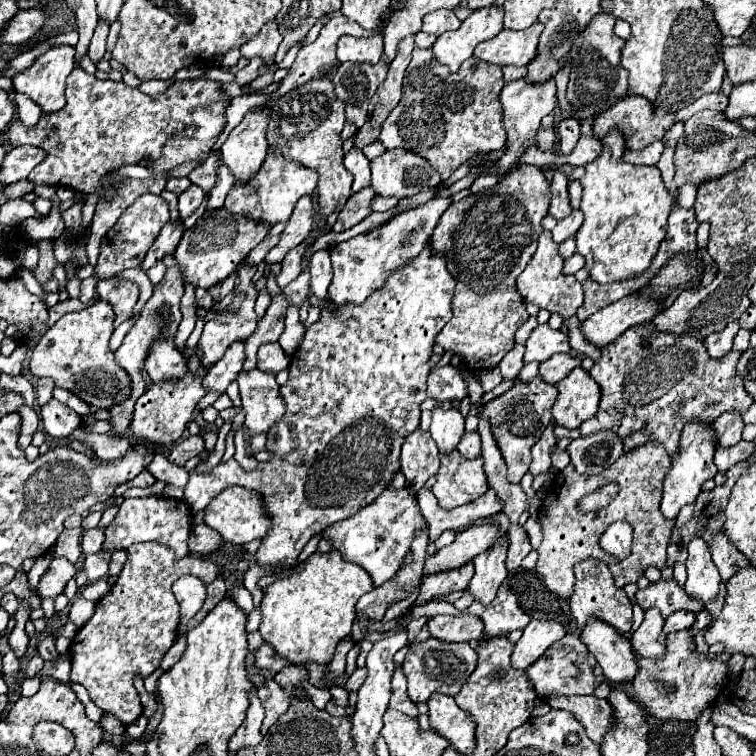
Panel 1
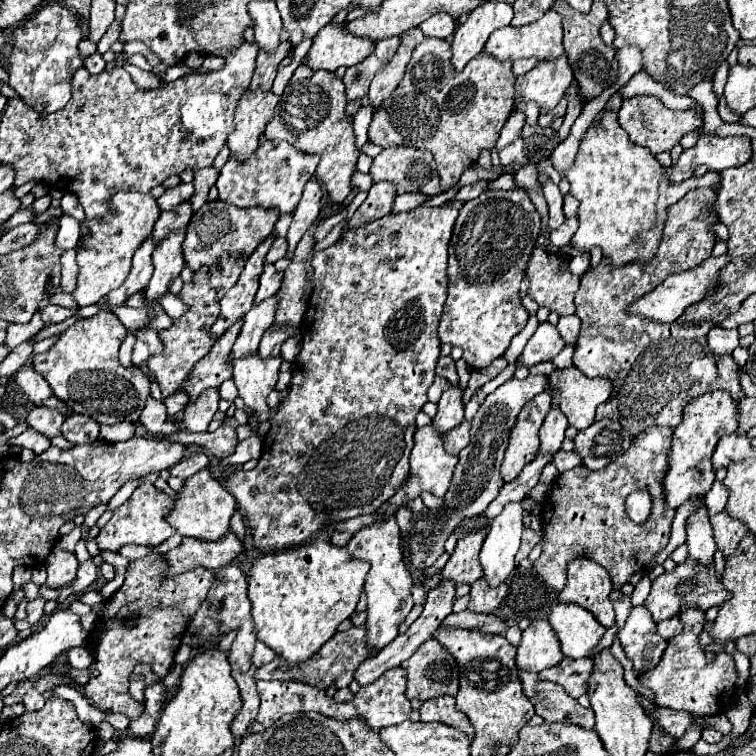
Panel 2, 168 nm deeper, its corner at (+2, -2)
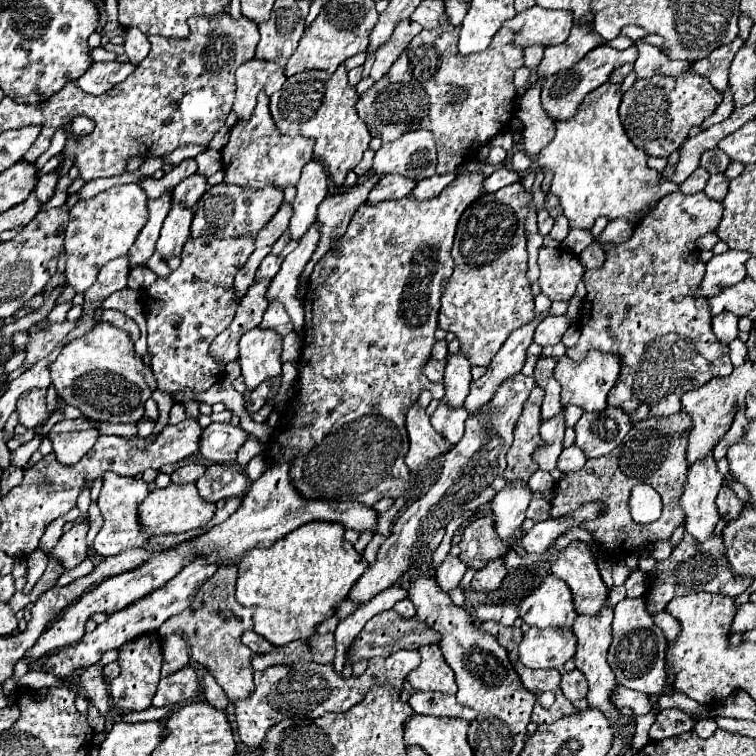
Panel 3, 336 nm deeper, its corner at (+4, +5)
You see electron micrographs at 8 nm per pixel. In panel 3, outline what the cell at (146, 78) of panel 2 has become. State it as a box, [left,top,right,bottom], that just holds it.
[78,61,136,95]

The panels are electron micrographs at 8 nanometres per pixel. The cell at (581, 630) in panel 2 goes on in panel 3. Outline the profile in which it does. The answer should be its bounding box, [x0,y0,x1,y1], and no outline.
[520,575,578,631]

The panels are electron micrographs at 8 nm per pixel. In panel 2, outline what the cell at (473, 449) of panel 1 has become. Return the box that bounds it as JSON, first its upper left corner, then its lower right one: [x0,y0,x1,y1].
[442,420,470,456]

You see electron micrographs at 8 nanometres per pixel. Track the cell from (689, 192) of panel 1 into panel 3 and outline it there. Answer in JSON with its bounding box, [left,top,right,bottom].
[702,86,734,129]

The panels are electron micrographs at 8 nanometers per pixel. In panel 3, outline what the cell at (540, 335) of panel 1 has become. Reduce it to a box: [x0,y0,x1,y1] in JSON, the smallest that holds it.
[534,315,570,347]

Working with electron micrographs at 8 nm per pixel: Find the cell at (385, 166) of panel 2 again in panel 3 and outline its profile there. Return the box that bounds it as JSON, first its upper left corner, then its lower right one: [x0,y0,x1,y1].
[372,131,436,181]

